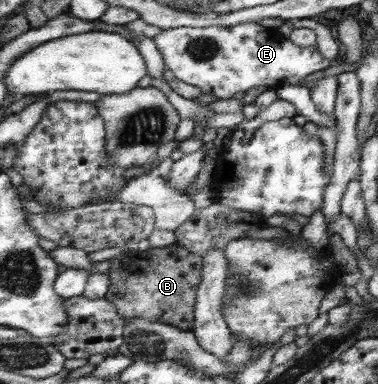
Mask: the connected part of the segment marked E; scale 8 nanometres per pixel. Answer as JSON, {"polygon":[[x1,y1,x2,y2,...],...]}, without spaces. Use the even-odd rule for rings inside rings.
{"polygon":[[245,22,236,26,209,26,206,28,168,28,157,34,153,41,162,53,163,62,178,80,200,88,203,94,212,94,218,100,232,99,234,94,268,86,269,89,279,89,284,86,306,86,309,89,315,82,301,83,306,76,320,72,330,66,330,61,318,51,317,47,301,47,289,38,284,37,277,28,270,28,257,22]]}

